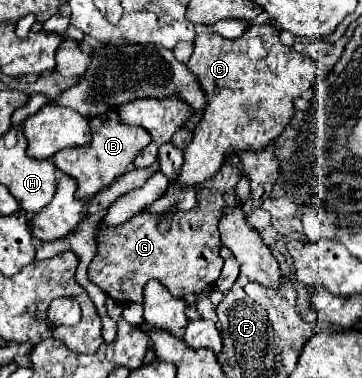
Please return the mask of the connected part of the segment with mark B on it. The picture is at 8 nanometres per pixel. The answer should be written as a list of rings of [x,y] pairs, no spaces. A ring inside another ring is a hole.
[[[107,112],[107,114],[95,116],[89,122],[91,122],[91,134],[93,134],[93,140],[91,140],[89,146],[65,148],[65,150],[59,150],[53,156],[55,166],[63,174],[67,174],[67,176],[77,180],[75,198],[79,198],[79,200],[89,200],[97,192],[101,192],[107,186],[111,186],[119,176],[125,174],[127,166],[135,160],[135,156],[151,142],[151,136],[149,136],[147,130],[135,128],[135,126],[131,128],[131,126],[121,124],[115,112]]]

